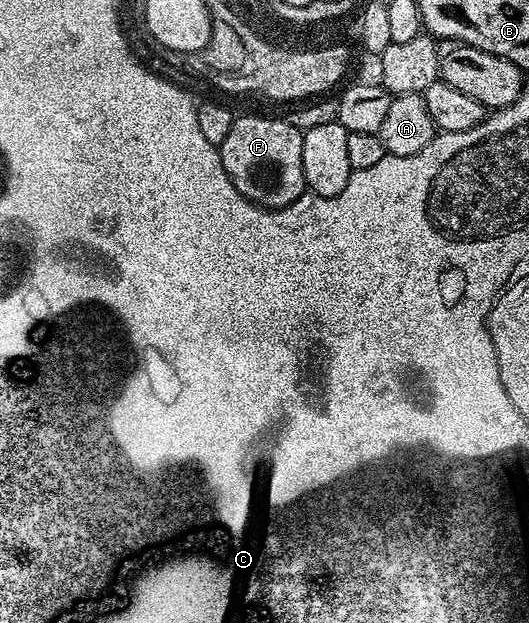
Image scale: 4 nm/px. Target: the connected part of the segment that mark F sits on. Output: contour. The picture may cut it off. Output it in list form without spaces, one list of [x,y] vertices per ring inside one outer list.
[[[280,116],[272,122],[237,117],[235,129],[218,147],[222,168],[226,168],[234,188],[238,188],[246,200],[265,210],[281,210],[298,200],[306,190],[302,172],[303,139],[303,133]]]

